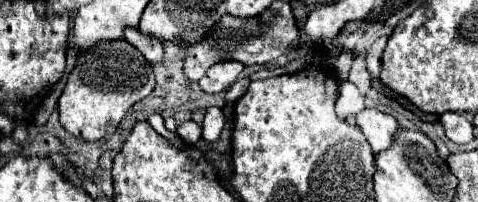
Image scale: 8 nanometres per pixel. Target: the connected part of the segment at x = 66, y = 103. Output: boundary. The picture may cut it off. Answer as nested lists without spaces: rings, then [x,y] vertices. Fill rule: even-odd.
[[[125,39],[99,41],[77,55],[77,65],[69,73],[63,95],[59,97],[61,125],[85,141],[99,141],[113,135],[125,113],[155,87],[151,63]]]

